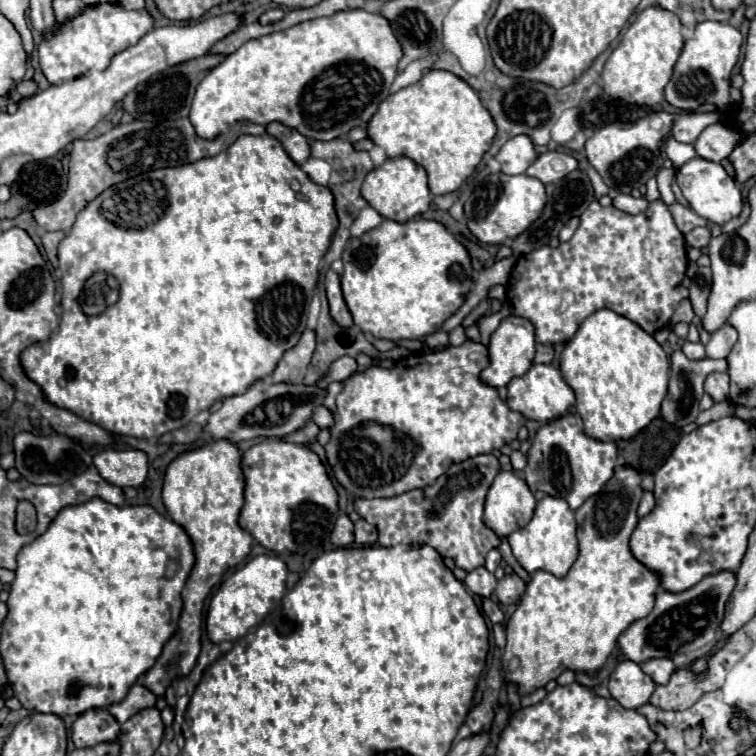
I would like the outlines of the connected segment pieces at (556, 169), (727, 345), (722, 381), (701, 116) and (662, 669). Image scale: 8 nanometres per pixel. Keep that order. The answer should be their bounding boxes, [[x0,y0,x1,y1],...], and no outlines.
[[526,151,578,183],[706,325,736,359],[704,373,728,401],[672,113,718,143],[642,659,676,685]]

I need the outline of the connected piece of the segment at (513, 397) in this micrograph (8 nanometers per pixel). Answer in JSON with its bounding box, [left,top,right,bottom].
[508,363,574,421]

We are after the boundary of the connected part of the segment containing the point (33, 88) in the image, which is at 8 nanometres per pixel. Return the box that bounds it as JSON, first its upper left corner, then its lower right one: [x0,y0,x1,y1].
[16,81,38,97]

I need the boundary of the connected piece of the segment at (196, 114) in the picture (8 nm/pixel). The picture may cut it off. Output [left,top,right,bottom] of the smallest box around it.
[190,9,400,141]

